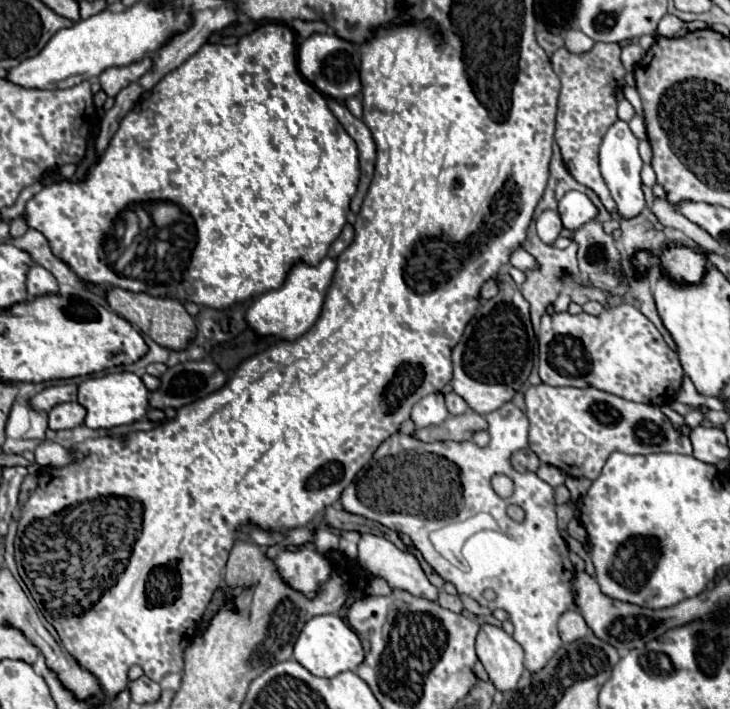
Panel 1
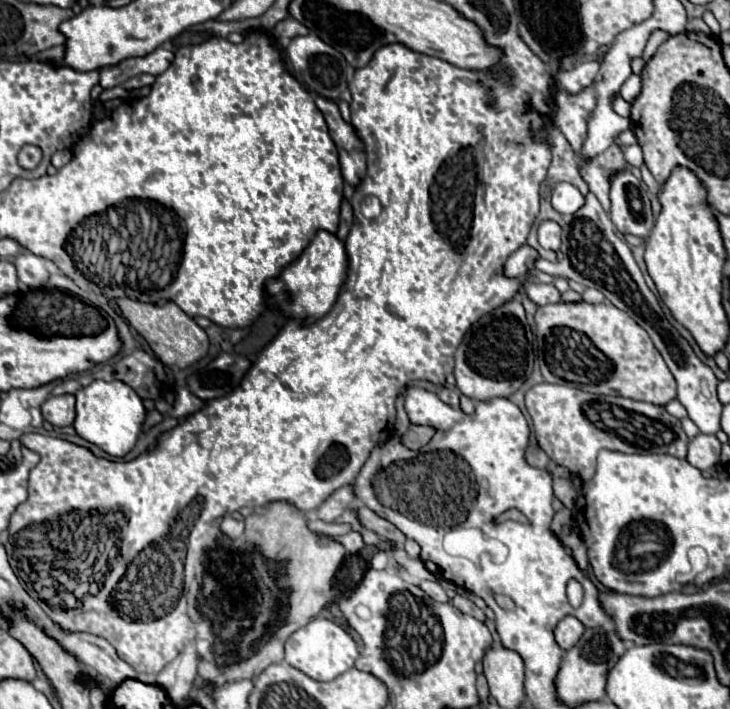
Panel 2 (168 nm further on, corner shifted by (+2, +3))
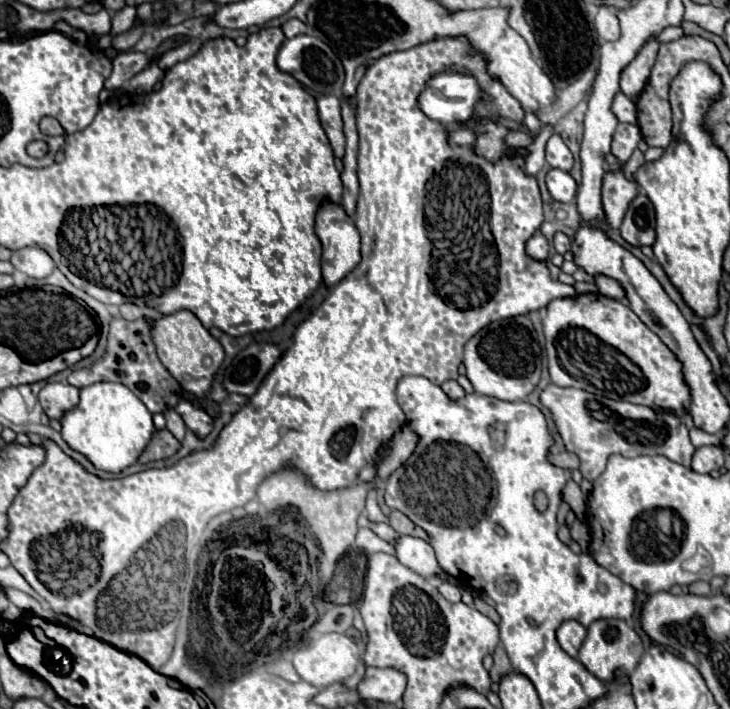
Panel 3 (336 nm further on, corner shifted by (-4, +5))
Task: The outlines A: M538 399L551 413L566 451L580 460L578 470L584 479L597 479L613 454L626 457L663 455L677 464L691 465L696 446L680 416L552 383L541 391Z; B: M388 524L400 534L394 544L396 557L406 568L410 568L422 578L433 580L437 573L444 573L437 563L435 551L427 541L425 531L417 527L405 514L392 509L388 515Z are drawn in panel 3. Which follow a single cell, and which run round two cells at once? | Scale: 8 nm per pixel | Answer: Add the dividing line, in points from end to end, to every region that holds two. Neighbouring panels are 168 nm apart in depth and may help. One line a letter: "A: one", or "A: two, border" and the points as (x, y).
A: one
B: two, border (400, 536), (403, 534), (412, 535), (426, 540)

